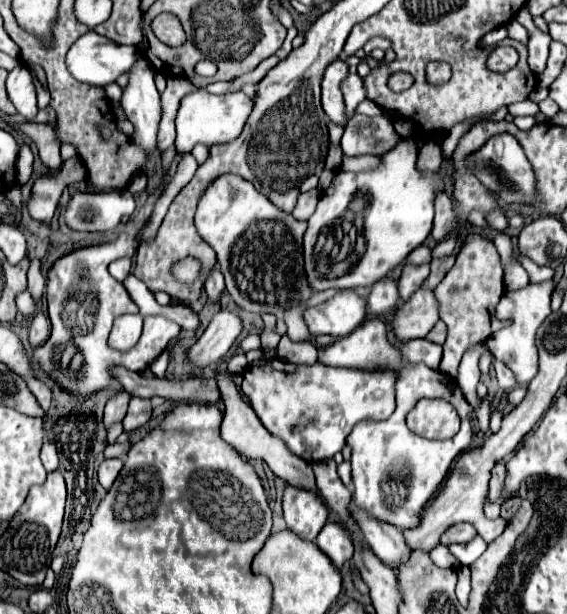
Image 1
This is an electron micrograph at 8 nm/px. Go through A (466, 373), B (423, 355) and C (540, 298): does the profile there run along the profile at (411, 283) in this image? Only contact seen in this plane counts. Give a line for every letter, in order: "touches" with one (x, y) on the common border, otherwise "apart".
A: apart
B: apart
C: apart

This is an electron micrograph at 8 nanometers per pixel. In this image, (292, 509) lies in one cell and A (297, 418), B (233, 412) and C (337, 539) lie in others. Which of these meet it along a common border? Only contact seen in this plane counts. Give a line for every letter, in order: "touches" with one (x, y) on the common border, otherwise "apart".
A: apart
B: touches (304, 489)
C: touches (320, 530)

